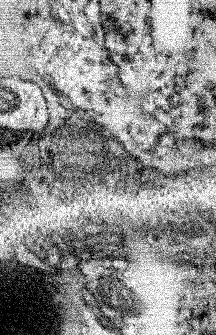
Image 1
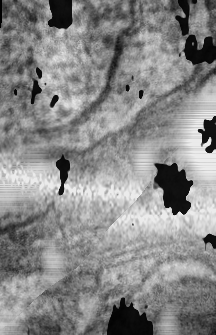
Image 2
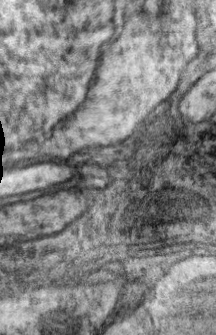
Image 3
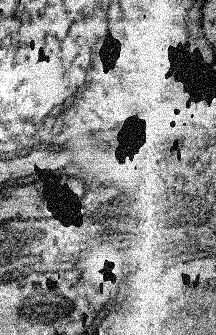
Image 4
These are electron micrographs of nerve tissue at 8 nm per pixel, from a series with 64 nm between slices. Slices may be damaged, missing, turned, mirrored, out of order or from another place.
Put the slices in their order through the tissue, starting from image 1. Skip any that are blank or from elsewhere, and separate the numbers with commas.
1, 2, 3, 4

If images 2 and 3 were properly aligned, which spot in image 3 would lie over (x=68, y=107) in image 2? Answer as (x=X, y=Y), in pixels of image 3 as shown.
(x=47, y=115)

